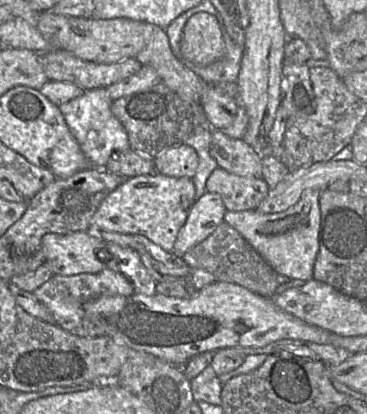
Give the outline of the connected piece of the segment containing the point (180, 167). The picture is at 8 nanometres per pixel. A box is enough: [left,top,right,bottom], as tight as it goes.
[153,144,199,178]

